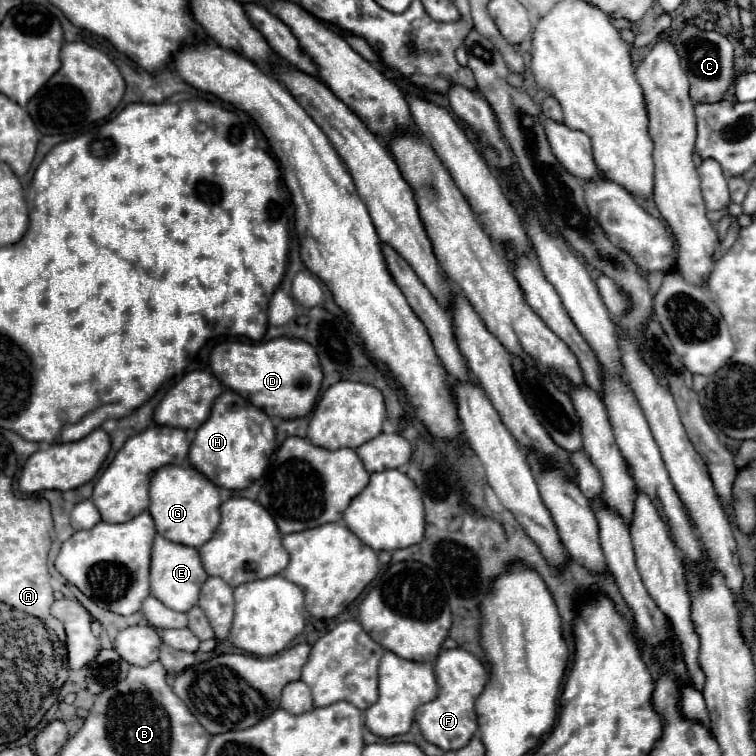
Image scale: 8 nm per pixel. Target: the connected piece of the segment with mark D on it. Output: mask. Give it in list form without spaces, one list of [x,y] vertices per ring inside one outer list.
[[[290,338],[268,342],[226,340],[212,350],[210,368],[226,388],[238,392],[256,408],[262,408],[268,416],[280,418],[300,418],[312,412],[322,384],[322,368],[314,348],[304,340]]]

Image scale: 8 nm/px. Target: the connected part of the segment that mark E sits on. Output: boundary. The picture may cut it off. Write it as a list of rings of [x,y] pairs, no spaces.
[[[156,536],[152,544],[152,566],[150,566],[150,592],[176,612],[188,612],[200,594],[200,586],[206,582],[208,574],[202,568],[202,560],[196,548],[174,544],[162,536]]]

